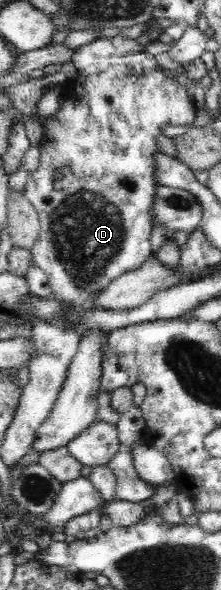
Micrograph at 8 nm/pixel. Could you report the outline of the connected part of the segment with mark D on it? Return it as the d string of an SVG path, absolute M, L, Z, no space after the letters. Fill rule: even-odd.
M118 33L112 38L97 38L93 42L78 48L72 55L72 63L79 71L83 72L86 78L85 92L76 97L76 102L67 99L63 106L51 117L47 117L42 123L44 137L39 149L41 149L41 160L39 166L29 172L27 184L25 184L25 196L31 201L33 207L38 212L40 220L40 232L35 245L30 251L34 257L34 262L39 269L43 270L45 277L49 279L51 285L51 298L57 299L59 303L67 306L81 306L85 311L97 311L96 297L103 293L112 281L119 276L139 269L149 258L152 258L151 250L151 230L153 230L153 206L155 206L155 192L159 188L157 183L157 169L155 169L155 152L157 152L157 138L161 136L161 128L165 124L171 125L191 125L195 120L197 110L193 103L193 98L189 96L187 88L181 85L173 75L170 75L159 64L153 54L147 52L145 45L142 46L136 39L127 39Z

